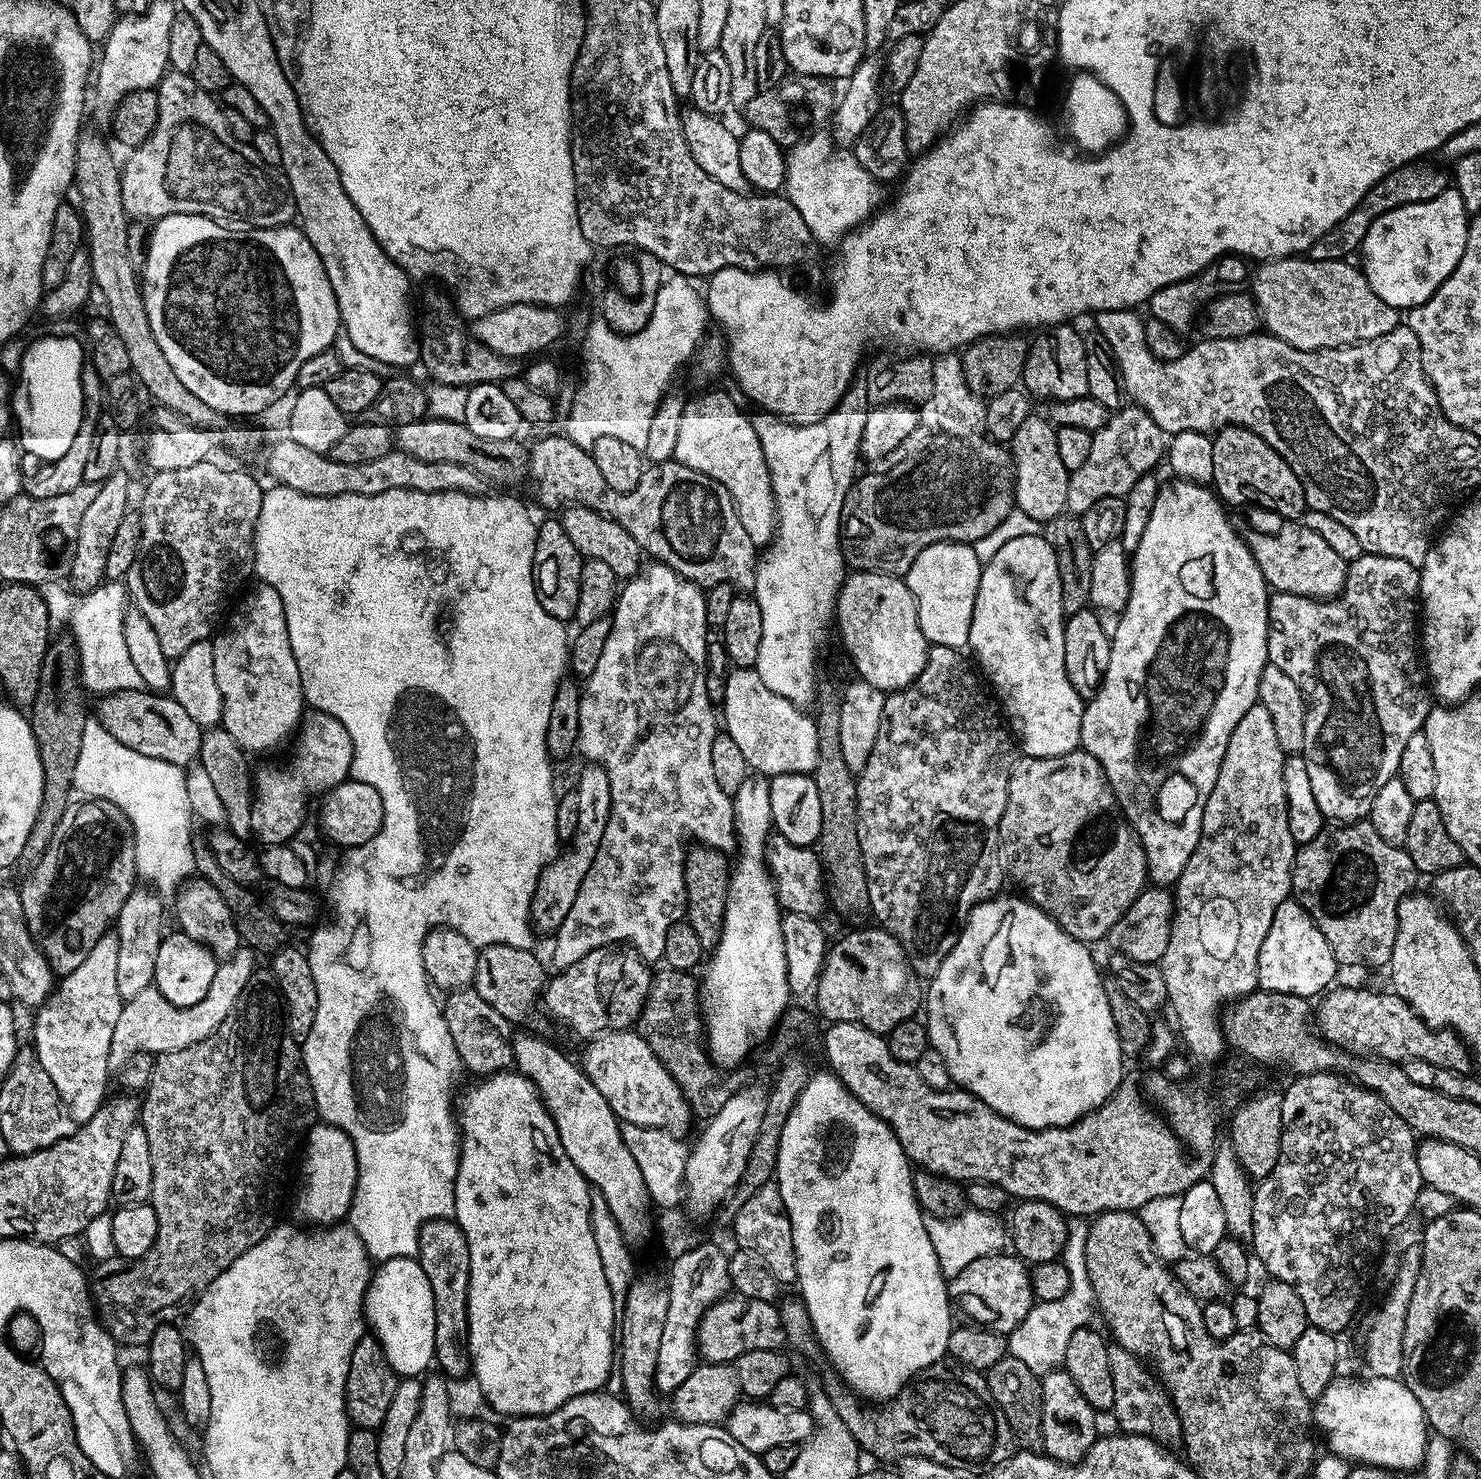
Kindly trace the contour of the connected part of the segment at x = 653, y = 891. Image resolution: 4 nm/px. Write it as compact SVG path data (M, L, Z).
M652 562L641 567L640 571L635 576L627 581L628 584L619 589L616 597L616 606L611 613L612 625L610 626L610 634L606 640L606 646L603 647L602 654L599 655L598 666L595 667L594 672L590 674L588 679L585 679L582 684L582 691L580 693L580 705L578 706L578 742L576 743L579 755L584 755L585 761L593 764L600 764L606 770L606 774L610 778L610 822L606 822L606 834L602 834L602 842L598 846L598 854L594 854L594 862L590 866L590 870L586 870L586 878L582 878L582 886L578 886L578 898L574 898L574 906L570 906L570 914L566 914L566 919L562 921L562 926L558 926L558 930L554 933L556 940L552 944L552 964L551 967L556 970L563 970L574 966L574 962L578 962L582 958L586 958L586 954L590 954L599 948L607 948L609 946L619 945L621 942L628 942L631 936L640 936L640 944L638 943L638 951L645 962L663 961L664 951L666 950L666 930L670 930L670 926L674 926L679 920L685 919L688 907L686 906L686 878L684 877L684 858L686 855L686 843L684 844L684 835L687 832L693 832L697 836L699 843L704 846L709 846L716 851L723 854L731 853L737 847L738 841L736 839L736 819L734 818L734 810L732 809L732 797L726 795L720 787L718 781L714 779L714 765L710 759L710 746L714 746L714 738L718 731L718 716L712 713L714 702L708 697L708 687L706 686L706 678L708 677L708 623L706 622L706 602L704 601L705 593L702 591L699 584L691 584L686 578L682 578L670 566L661 564L659 562Z

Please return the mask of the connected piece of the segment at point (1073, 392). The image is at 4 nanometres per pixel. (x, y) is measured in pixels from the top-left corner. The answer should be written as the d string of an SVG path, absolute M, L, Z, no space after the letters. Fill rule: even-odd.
M1068 322L1049 327L1028 345L1022 384L1037 401L1064 401L1088 395L1085 337L1072 327Z

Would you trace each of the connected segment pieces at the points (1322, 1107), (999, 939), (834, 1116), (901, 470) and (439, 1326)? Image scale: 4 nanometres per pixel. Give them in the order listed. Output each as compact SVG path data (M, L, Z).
M1319 1072L1309 1076L1297 1076L1291 1081L1293 1084L1282 1092L1282 1146L1278 1154L1278 1162L1274 1170L1255 1185L1252 1197L1254 1198L1254 1234L1250 1241L1251 1251L1255 1259L1264 1263L1264 1268L1271 1279L1286 1282L1286 1286L1294 1286L1294 1291L1302 1298L1302 1306L1306 1306L1308 1323L1318 1330L1326 1330L1333 1334L1340 1331L1355 1318L1355 1308L1359 1306L1364 1296L1364 1287L1368 1280L1364 1275L1372 1268L1372 1263L1380 1256L1384 1243L1392 1236L1392 1231L1414 1212L1416 1199L1421 1188L1425 1187L1422 1174L1418 1170L1416 1157L1417 1137L1412 1127L1386 1102L1377 1092L1372 1092L1362 1084L1355 1083L1345 1077L1337 1076L1335 1072Z
M997 894L990 900L984 900L968 916L964 928L960 932L958 942L954 942L954 950L946 954L942 966L938 966L938 974L930 977L926 988L926 999L922 1004L923 1015L928 1015L926 1027L928 1043L931 1048L942 1054L946 1066L950 1069L950 1078L957 1089L977 1096L990 1110L1007 1120L1013 1120L1023 1128L1069 1128L1078 1123L1083 1116L1089 1116L1095 1108L1101 1108L1114 1094L1126 1075L1126 1058L1118 1042L1118 1030L1114 1030L1114 1017L1110 1014L1110 1002L1106 1002L1104 976L1096 969L1096 960L1087 943L1076 940L1058 922L1054 922L1038 906L1034 906L1023 895L1004 896Z
M830 1070L823 1071L817 1071L802 1090L802 1094L798 1094L796 1105L786 1118L786 1126L782 1126L782 1142L778 1142L778 1162L774 1183L782 1194L782 1202L790 1218L790 1226L794 1234L798 1295L810 1314L812 1331L819 1344L819 1351L823 1355L828 1355L828 1360L832 1363L829 1365L857 1396L868 1402L887 1402L893 1400L916 1377L917 1372L926 1370L932 1364L941 1363L948 1356L948 1343L954 1327L952 1321L954 1309L952 1301L948 1298L948 1280L938 1266L938 1254L934 1254L930 1234L926 1234L925 1213L914 1194L913 1165L902 1150L894 1130L890 1130L885 1120L875 1116L866 1106L862 1106L862 1102L854 1098L851 1090L834 1073Z
M937 435L918 458L898 462L898 466L885 472L869 471L869 476L861 475L853 483L840 511L840 550L849 569L904 578L910 566L914 566L914 558L918 558L926 546L947 540L975 545L977 540L986 538L994 526L1005 521L1016 502L1012 453L1003 443L988 438L981 439L977 448L968 444L971 443L959 436Z
M455 1219L427 1220L420 1227L420 1251L418 1259L426 1278L430 1281L430 1290L434 1290L434 1364L445 1377L468 1376L470 1361L468 1359L468 1287L470 1286L470 1246L466 1234L462 1234Z

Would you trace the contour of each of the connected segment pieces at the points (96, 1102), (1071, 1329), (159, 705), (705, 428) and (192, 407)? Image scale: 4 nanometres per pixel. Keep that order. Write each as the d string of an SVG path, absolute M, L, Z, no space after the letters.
M115 931L104 934L82 966L63 977L52 995L35 1009L36 1025L32 1028L30 1044L36 1049L36 1061L50 1074L50 1082L54 1082L68 1113L80 1126L105 1107L109 1095L110 1042L118 1014L125 1006L118 992L118 946Z
M1071 1217L1068 1220L1066 1246L1061 1256L1070 1273L1070 1290L1065 1297L1058 1298L1057 1302L1037 1301L1026 1318L1007 1335L1009 1355L1018 1358L1039 1376L1055 1371L1063 1365L1071 1335L1087 1327L1092 1322L1092 1316L1095 1317L1096 1295L1086 1269L1086 1239L1088 1238L1089 1221L1083 1217Z
M128 686L118 692L101 695L97 699L100 701L96 704L95 719L110 730L110 734L114 734L122 746L130 746L130 750L138 750L138 754L146 754L146 758L162 758L162 762L170 762L183 769L195 765L200 759L204 737L198 722L194 722L194 718L190 718L186 709L178 706L170 694L136 688Z
M712 390L687 401L673 459L688 469L714 478L727 488L736 503L736 513L746 534L758 548L767 547L772 542L775 537L776 504L762 444L758 441L751 417L740 410L730 395Z
M81 131L78 142L76 143L76 178L75 183L80 184L80 200L78 199L78 211L80 217L84 219L84 230L86 233L86 249L89 253L89 262L92 266L92 283L95 291L100 292L104 299L104 308L106 319L118 330L118 338L126 345L126 355L130 358L130 371L137 380L140 381L140 387L144 389L149 397L156 399L155 403L161 408L170 410L174 414L181 416L187 424L193 424L195 428L207 428L216 430L222 421L221 413L215 412L202 398L194 398L182 382L178 382L178 374L166 362L166 354L162 354L162 346L158 346L158 338L154 338L154 330L150 330L150 318L146 314L144 305L144 294L142 291L142 280L138 275L137 265L130 256L130 249L126 246L127 226L130 218L122 206L122 186L120 185L121 165L116 164L112 157L112 152L108 149L108 144L96 132Z

